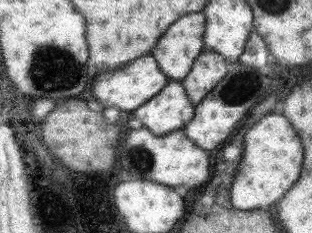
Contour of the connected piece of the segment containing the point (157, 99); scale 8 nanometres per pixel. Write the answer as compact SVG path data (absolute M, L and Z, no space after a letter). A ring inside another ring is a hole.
M173 79L160 93L133 111L133 116L141 121L143 127L156 135L183 129L195 114L195 104L188 97L184 83Z

